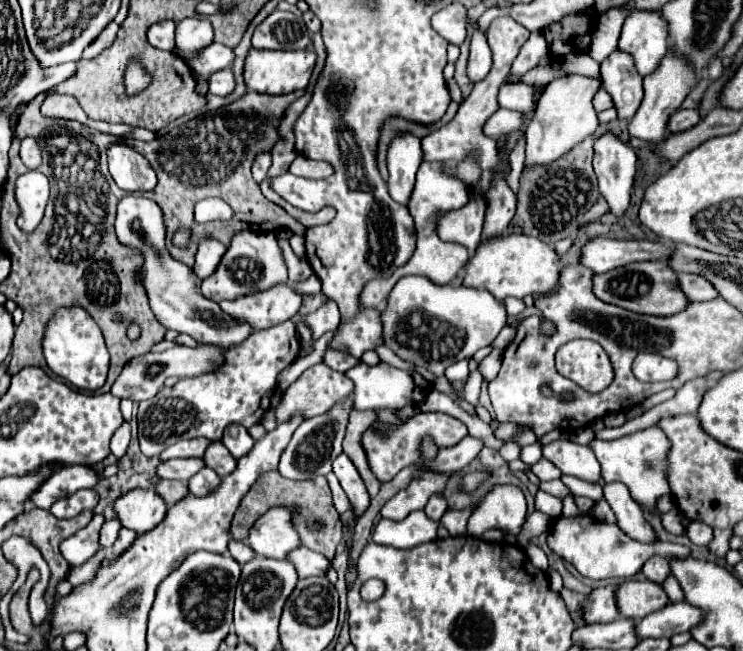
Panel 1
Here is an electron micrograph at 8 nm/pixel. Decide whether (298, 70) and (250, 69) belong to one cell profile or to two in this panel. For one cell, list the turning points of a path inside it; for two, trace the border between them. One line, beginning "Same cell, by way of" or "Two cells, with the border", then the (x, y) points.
Same cell, by way of (297, 62)

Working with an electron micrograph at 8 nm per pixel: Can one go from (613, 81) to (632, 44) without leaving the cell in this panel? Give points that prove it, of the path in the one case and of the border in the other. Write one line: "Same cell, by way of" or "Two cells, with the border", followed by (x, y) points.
Two cells, with the border (617, 50), (623, 51), (625, 54), (631, 55), (631, 60), (634, 62), (635, 70), (638, 72), (638, 75), (640, 75), (640, 77), (643, 78)

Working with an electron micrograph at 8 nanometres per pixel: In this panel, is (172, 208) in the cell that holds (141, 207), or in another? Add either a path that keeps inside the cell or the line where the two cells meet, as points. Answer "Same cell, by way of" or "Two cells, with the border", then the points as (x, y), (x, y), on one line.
Two cells, with the border (148, 199), (158, 203), (160, 209), (162, 209), (166, 230), (165, 246), (169, 251), (170, 257), (173, 260), (176, 259), (176, 261), (182, 262)

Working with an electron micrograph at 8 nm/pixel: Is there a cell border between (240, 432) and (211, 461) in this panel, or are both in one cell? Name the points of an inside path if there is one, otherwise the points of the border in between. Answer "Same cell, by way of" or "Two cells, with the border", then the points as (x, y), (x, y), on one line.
Two cells, with the border (222, 440), (222, 443), (224, 443), (224, 445), (230, 450), (230, 453), (237, 460)

